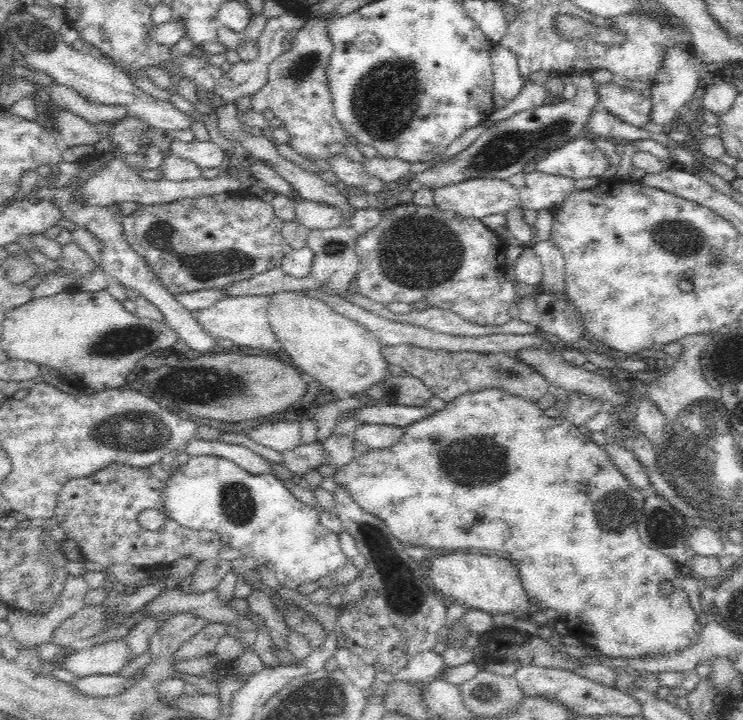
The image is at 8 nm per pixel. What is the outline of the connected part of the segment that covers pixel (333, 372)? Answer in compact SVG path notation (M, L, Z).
M292 291L275 292L269 294L267 319L276 339L278 339L278 348L288 354L292 364L296 366L296 370L334 393L346 393L348 396L356 397L360 393L366 392L368 388L380 384L389 374L388 362L384 359L382 347L376 336L368 331L364 325L334 311L324 301Z

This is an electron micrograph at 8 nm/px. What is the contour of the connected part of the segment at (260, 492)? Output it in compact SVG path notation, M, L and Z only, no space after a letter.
M190 456L176 473L170 473L163 491L166 516L180 526L192 530L214 532L220 537L222 546L228 544L242 554L255 558L258 564L274 572L283 587L298 589L307 582L317 582L348 561L339 541L339 535L324 528L320 522L320 508L298 501L284 487L282 481L272 474L250 474L231 460L221 456Z

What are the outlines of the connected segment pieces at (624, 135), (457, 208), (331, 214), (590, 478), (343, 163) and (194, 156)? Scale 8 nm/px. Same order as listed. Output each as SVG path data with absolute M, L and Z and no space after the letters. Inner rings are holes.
M598 101L593 108L586 126L586 133L595 139L609 139L623 143L634 140L646 140L654 136L654 129L638 128L610 114Z
M476 177L463 180L458 184L451 184L432 190L434 193L435 208L451 210L464 218L484 218L490 214L502 214L520 207L519 189L510 185L507 180L498 180L488 177Z
M295 198L295 219L308 230L328 230L342 225L344 213L326 203Z
M488 388L458 396L456 400L447 404L444 410L434 412L429 418L420 420L420 423L416 422L406 427L406 432L394 446L356 454L346 466L336 470L334 481L348 492L364 512L384 521L390 532L403 545L446 550L448 553L478 550L512 552L512 560L520 572L520 580L529 596L529 602L539 604L542 608L556 610L562 631L570 630L570 634L574 634L583 646L591 645L604 656L632 659L646 654L664 655L680 652L698 643L702 629L688 600L688 593L682 587L685 577L678 571L678 564L659 550L646 546L638 536L636 518L642 516L645 502L643 494L627 482L627 478L615 467L602 445L594 443L580 433L578 427L574 427L562 417L548 418L537 403L513 396L500 388ZM618 516L622 516L622 524L616 524ZM666 580L671 581L674 586L673 592L667 596L660 593L660 584Z
M345 154L335 155L326 161L331 166L330 170L338 176L338 180L342 180L342 182L352 186L352 188L361 188L366 193L375 195L385 190L384 181L369 175L364 171L362 163L352 161Z
M170 138L170 141L172 142L170 154L191 160L201 171L206 168L223 166L226 155L219 146L210 140L194 139L192 142L182 142L179 139Z

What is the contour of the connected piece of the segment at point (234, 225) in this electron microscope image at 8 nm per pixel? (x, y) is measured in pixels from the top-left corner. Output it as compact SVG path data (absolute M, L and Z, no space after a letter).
M220 194L216 196L203 196L191 199L175 200L171 203L139 205L139 207L125 216L122 220L124 240L148 263L149 268L155 274L155 277L166 287L170 294L180 294L185 292L194 292L206 289L221 289L229 284L251 279L252 276L268 272L278 268L282 264L283 258L291 251L290 245L282 236L281 228L284 222L274 213L270 202L260 199L260 195L246 194Z

